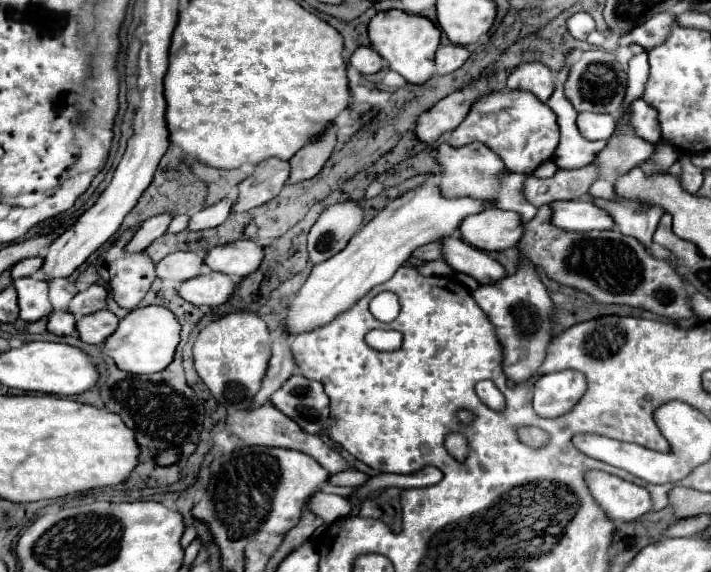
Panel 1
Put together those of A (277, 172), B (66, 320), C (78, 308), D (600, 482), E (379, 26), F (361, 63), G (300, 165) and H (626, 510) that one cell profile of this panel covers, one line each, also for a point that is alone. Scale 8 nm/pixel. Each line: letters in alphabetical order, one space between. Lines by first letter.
A
B
C
D H
E
F
G

